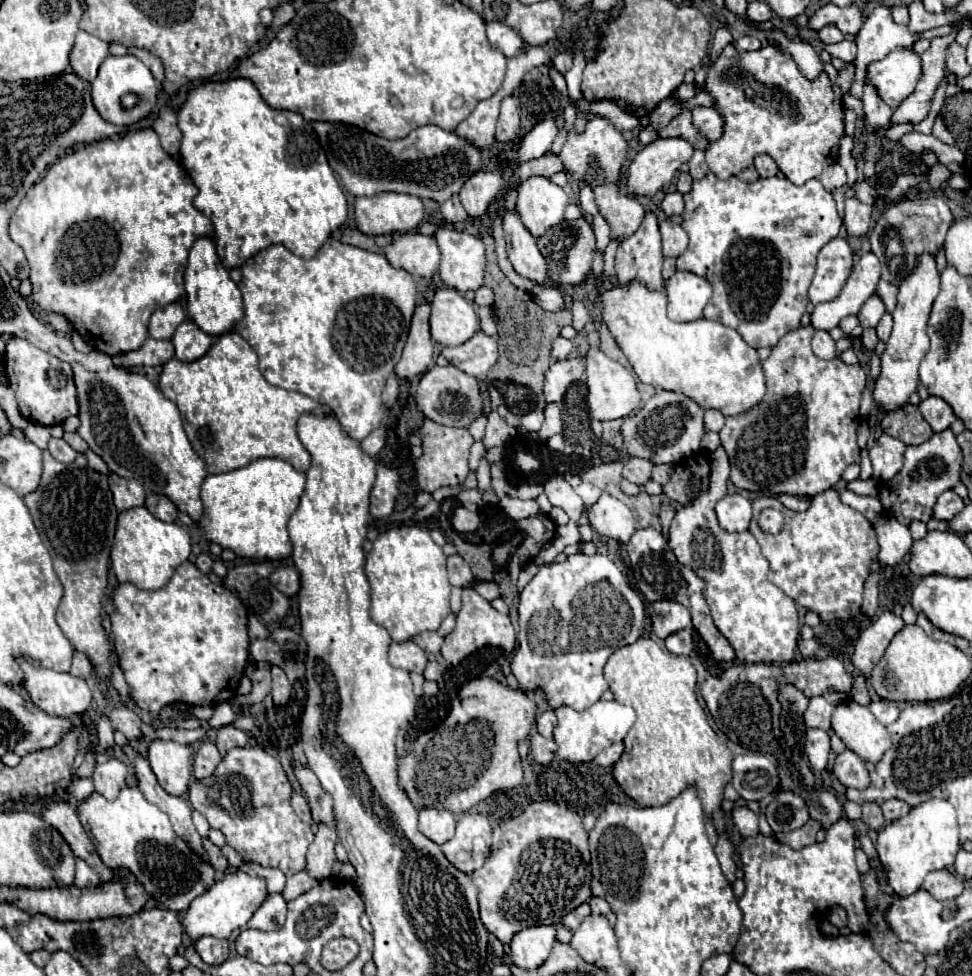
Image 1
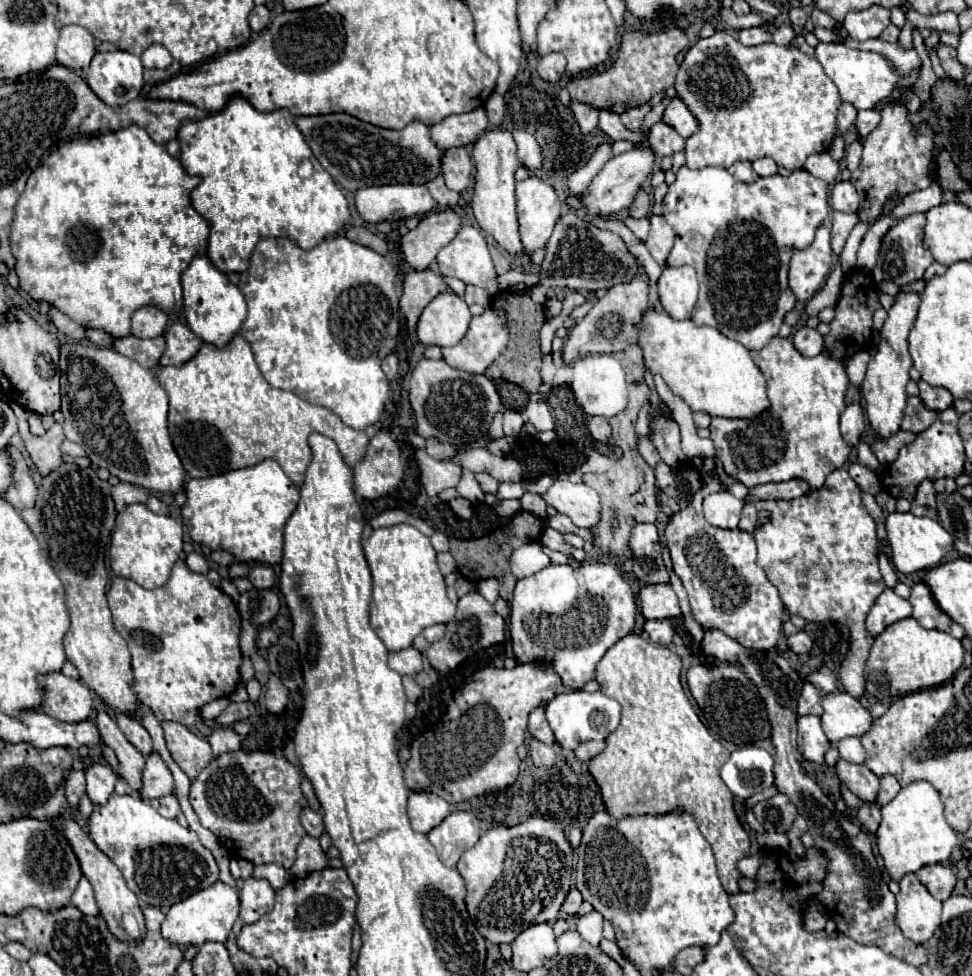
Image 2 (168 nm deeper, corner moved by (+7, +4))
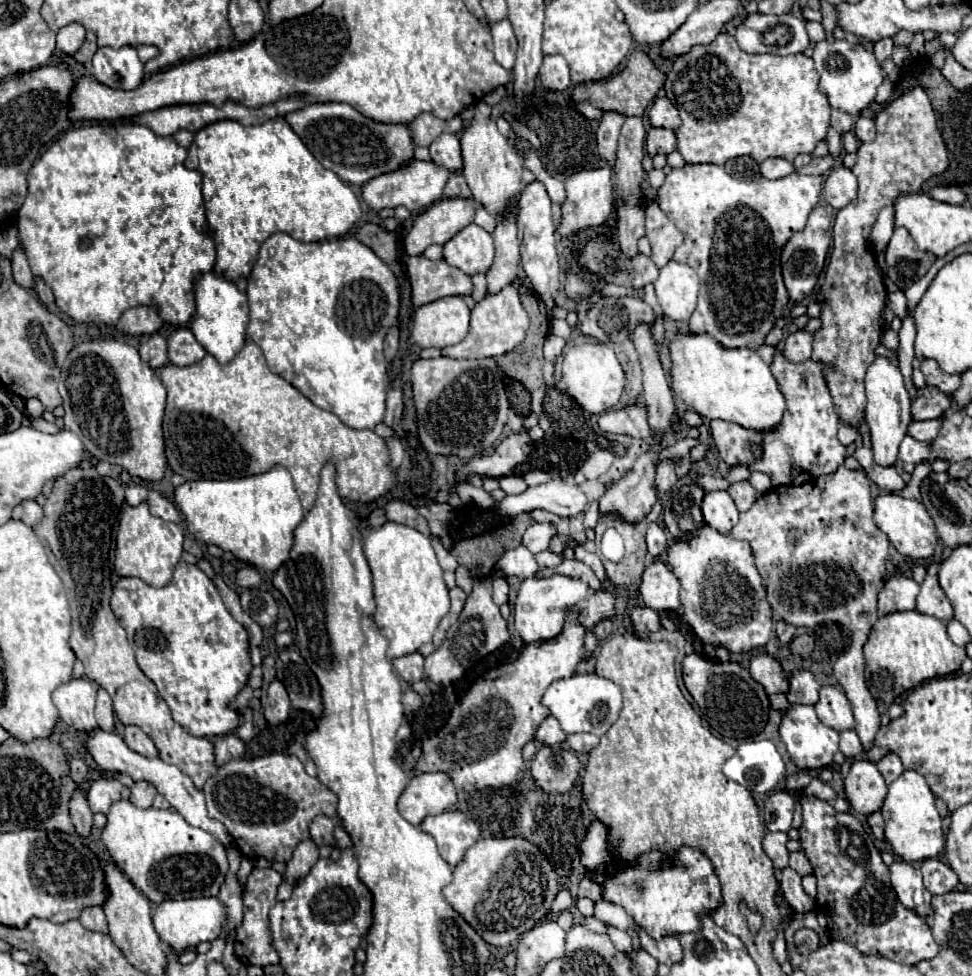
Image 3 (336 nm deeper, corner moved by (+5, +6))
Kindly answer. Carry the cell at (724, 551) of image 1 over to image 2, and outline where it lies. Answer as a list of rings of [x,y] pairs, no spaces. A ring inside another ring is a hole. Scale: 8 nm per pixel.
[[[705,458],[705,468],[701,472],[705,480],[703,488],[693,496],[691,504],[685,510],[671,516],[665,528],[665,542],[671,554],[673,570],[689,594],[693,618],[705,630],[717,628],[745,648],[769,650],[781,638],[783,602],[777,594],[777,588],[755,564],[757,550],[753,536],[739,530],[713,528],[709,526],[709,522],[705,522],[701,508],[703,498],[707,494],[723,490],[721,480],[709,474],[709,470],[713,468],[715,460]]]

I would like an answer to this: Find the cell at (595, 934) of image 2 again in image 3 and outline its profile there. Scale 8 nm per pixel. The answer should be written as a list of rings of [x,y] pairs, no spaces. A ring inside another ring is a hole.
[[[597,902],[593,916],[601,920],[605,926],[615,926],[619,930],[629,930],[633,926],[633,920],[625,914],[625,910],[609,902]]]

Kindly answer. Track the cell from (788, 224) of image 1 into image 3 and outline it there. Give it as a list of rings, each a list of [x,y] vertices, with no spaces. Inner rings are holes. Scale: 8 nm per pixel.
[[[685,164],[683,168],[671,170],[671,174],[665,178],[665,184],[657,192],[657,202],[667,218],[685,236],[683,244],[675,250],[673,260],[689,264],[701,278],[699,302],[693,316],[689,318],[691,332],[709,332],[719,344],[727,348],[745,346],[757,350],[765,344],[765,336],[775,326],[775,318],[779,318],[789,306],[789,296],[781,274],[783,244],[787,244],[795,232],[805,228],[807,216],[821,200],[821,192],[821,176],[805,176],[797,172],[777,180],[759,178],[755,182],[741,182],[715,164]]]

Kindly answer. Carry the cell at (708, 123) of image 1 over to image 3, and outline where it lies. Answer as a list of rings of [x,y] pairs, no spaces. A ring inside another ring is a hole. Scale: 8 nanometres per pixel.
[[[655,98],[653,106],[649,110],[649,118],[651,118],[651,124],[653,126],[671,128],[671,130],[677,130],[679,124],[681,124],[677,108],[667,98]]]

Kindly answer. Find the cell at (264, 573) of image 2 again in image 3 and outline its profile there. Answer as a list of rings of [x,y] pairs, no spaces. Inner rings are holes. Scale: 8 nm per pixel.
[[[243,566],[239,572],[237,572],[237,580],[235,580],[241,588],[253,588],[253,586],[259,586],[261,584],[261,574],[257,568],[253,566]]]

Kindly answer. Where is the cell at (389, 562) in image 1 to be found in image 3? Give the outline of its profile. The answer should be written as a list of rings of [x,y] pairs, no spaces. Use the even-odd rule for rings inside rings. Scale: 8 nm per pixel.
[[[385,522],[381,528],[369,532],[369,536],[363,542],[363,552],[373,574],[373,592],[375,592],[375,604],[377,604],[375,624],[389,638],[387,658],[393,660],[393,658],[417,652],[421,644],[431,642],[431,636],[439,620],[449,612],[449,590],[441,578],[441,566],[437,564],[431,540],[411,526]]]

